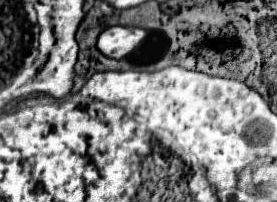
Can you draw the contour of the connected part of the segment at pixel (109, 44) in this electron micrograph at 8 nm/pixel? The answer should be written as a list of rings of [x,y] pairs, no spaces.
[[[108,27],[104,33],[100,33],[98,49],[112,59],[122,59],[130,55],[144,39],[148,31],[140,27]]]

